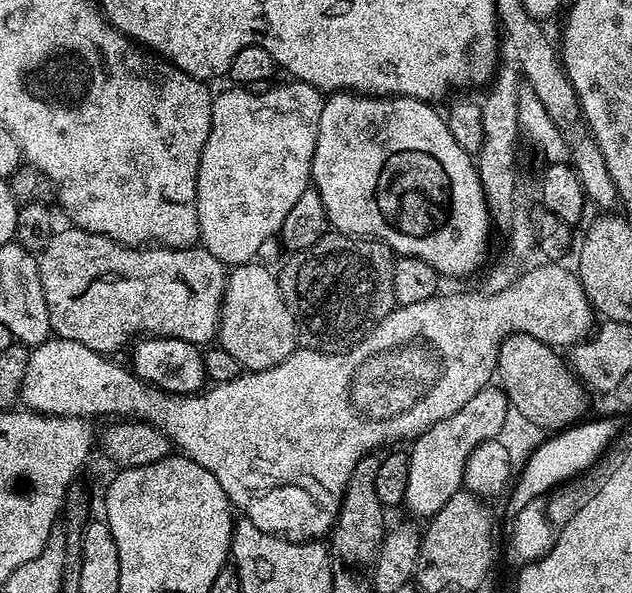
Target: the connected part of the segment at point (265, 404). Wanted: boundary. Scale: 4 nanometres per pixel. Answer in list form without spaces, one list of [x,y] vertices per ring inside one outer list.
[[[553,262],[541,263],[530,269],[523,276],[519,276],[507,290],[501,290],[500,293],[480,290],[480,292],[451,292],[448,296],[443,295],[436,294],[433,298],[425,298],[425,302],[398,305],[381,323],[375,325],[359,343],[348,348],[346,352],[318,352],[312,348],[299,346],[289,354],[289,358],[285,358],[279,365],[274,365],[272,368],[260,372],[248,371],[246,374],[240,374],[236,380],[216,384],[198,394],[163,392],[160,388],[154,388],[152,384],[147,384],[139,379],[130,367],[123,365],[122,368],[121,365],[114,364],[111,361],[114,359],[108,358],[104,353],[89,350],[89,346],[81,346],[81,342],[48,338],[45,343],[30,349],[29,366],[25,366],[25,378],[19,395],[22,403],[27,403],[24,405],[30,411],[44,416],[96,418],[95,416],[112,415],[111,417],[138,418],[145,424],[151,424],[154,428],[162,430],[182,455],[189,457],[190,460],[196,460],[201,466],[205,466],[205,470],[209,470],[209,474],[213,474],[217,478],[217,482],[221,482],[221,490],[225,490],[232,505],[238,511],[240,508],[243,511],[240,513],[245,514],[246,519],[251,520],[253,526],[257,526],[257,530],[267,532],[270,536],[279,536],[282,540],[319,542],[335,526],[335,519],[343,501],[343,491],[357,466],[357,462],[361,462],[361,458],[372,455],[376,450],[379,450],[382,444],[391,444],[394,440],[408,439],[407,441],[410,441],[422,432],[428,432],[437,422],[457,414],[457,410],[461,410],[461,406],[465,406],[465,402],[469,402],[469,398],[473,398],[473,394],[477,394],[492,383],[493,377],[496,375],[495,363],[497,362],[498,350],[507,336],[513,335],[515,332],[529,334],[540,339],[541,342],[551,345],[556,350],[567,350],[570,349],[571,345],[587,339],[597,320],[596,313],[592,309],[578,275],[572,269],[570,272],[569,269],[562,268],[561,265],[553,264]]]

